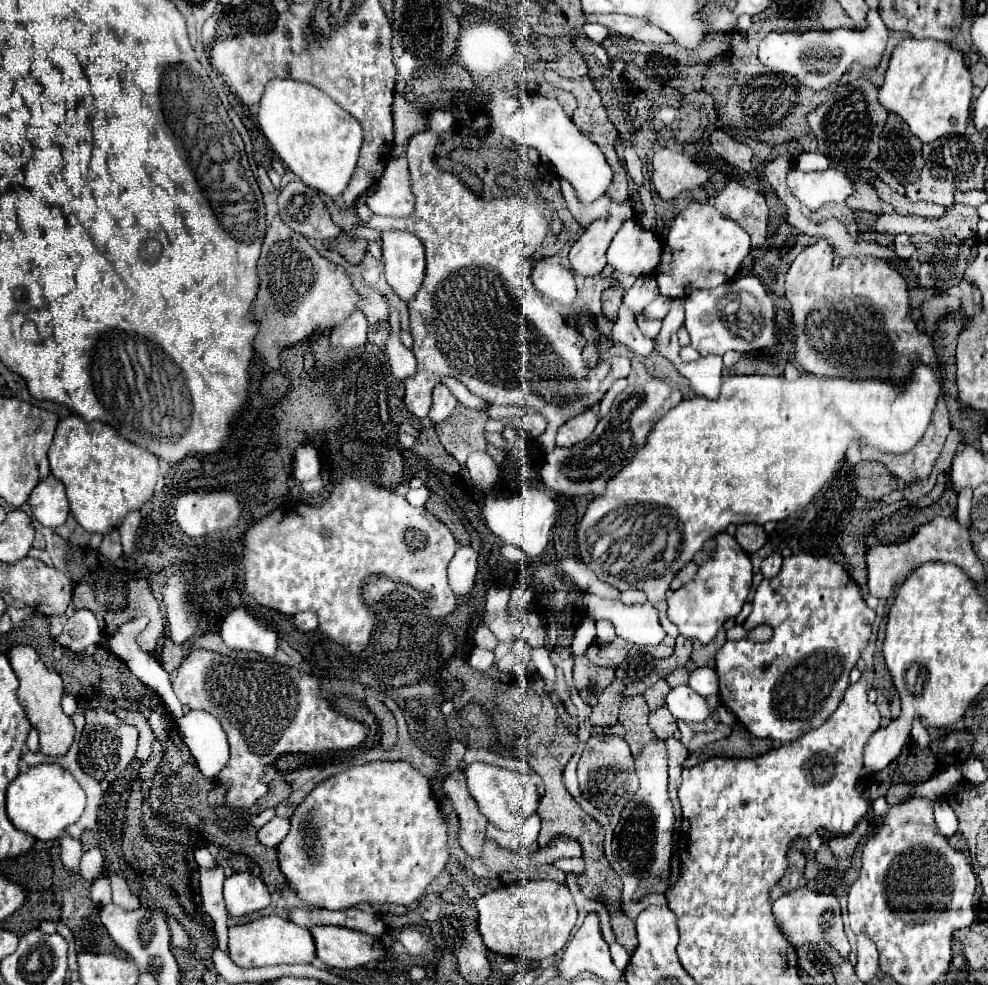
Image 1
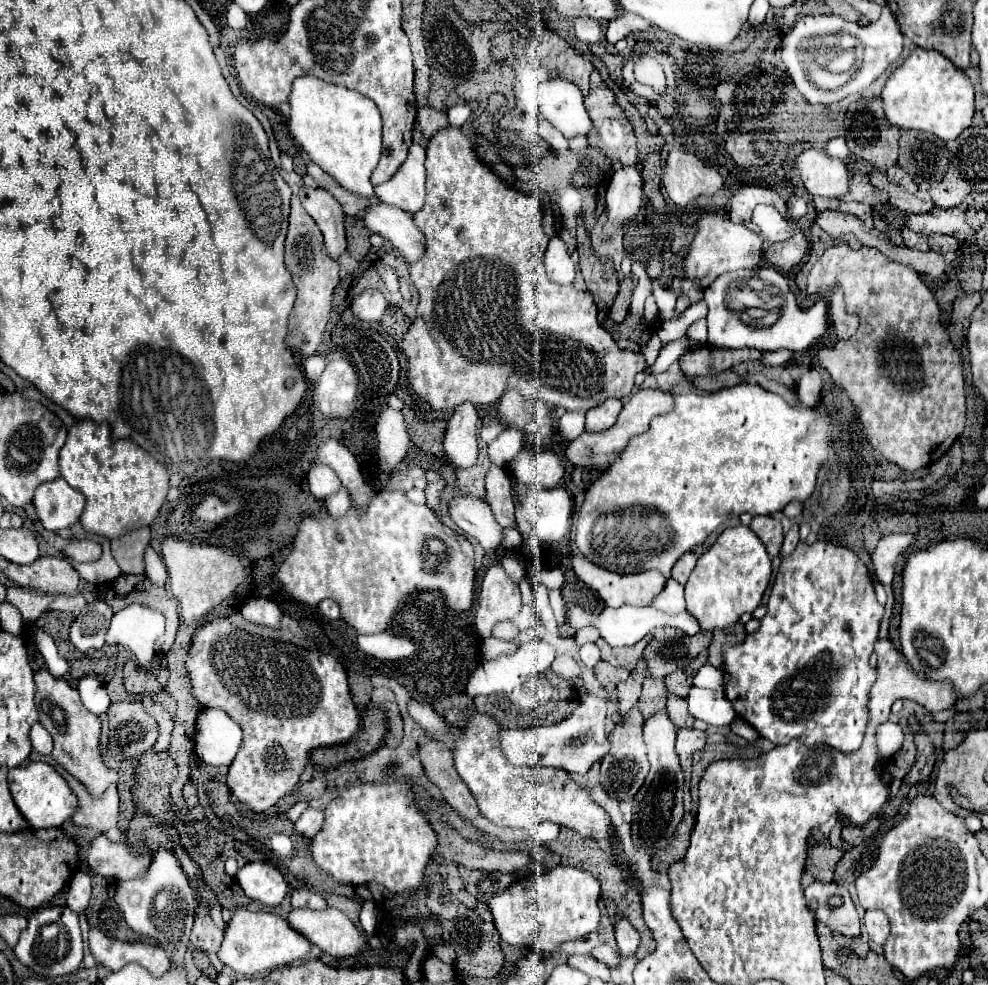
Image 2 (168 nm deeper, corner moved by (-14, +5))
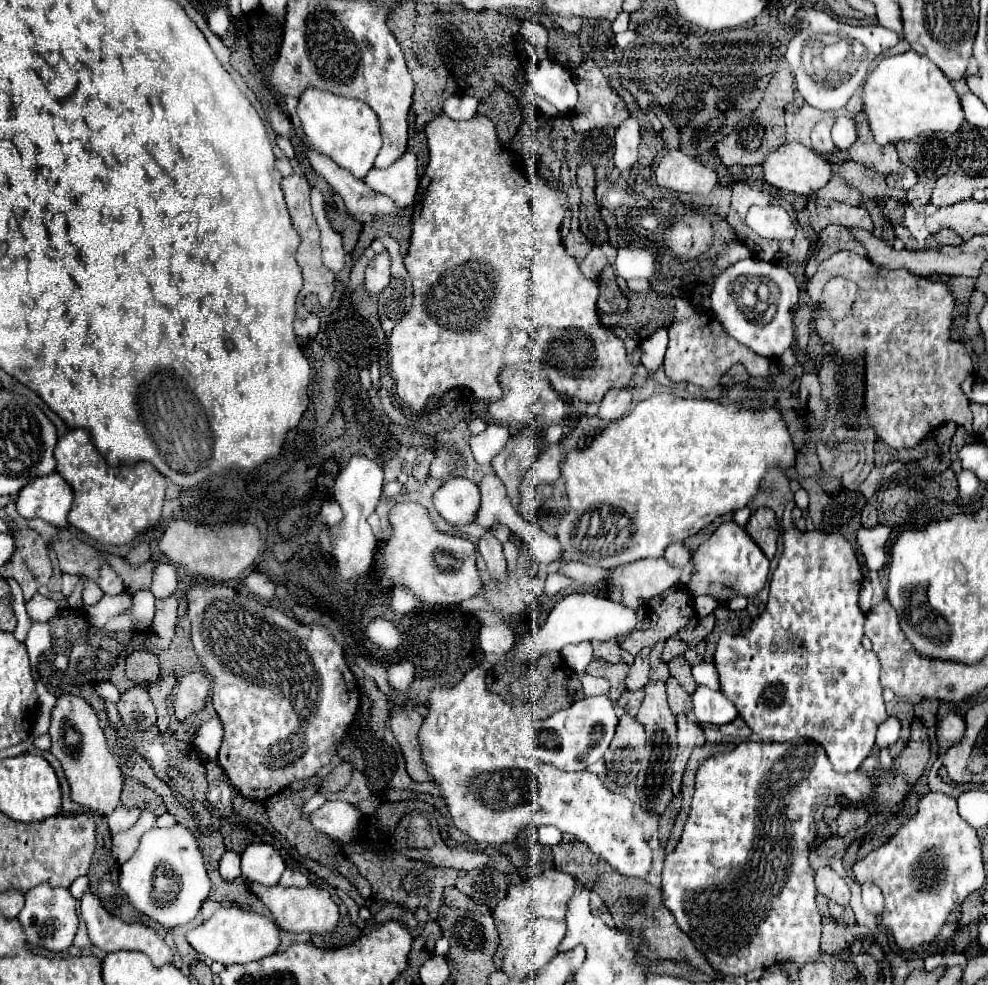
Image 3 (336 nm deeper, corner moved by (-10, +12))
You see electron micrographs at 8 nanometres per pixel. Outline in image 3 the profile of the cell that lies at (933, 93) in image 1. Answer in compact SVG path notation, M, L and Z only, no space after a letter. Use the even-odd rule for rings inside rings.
M914 50L880 60L868 74L860 98L874 140L880 146L914 140L924 132L956 132L964 122L960 98L950 80L930 58L918 56Z

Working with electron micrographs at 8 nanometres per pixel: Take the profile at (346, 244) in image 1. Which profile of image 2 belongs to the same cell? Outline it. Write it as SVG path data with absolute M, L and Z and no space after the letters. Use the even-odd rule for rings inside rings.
M346 217L346 237L348 237L348 253L354 259L364 259L372 249L370 245L370 229L360 221L360 217Z

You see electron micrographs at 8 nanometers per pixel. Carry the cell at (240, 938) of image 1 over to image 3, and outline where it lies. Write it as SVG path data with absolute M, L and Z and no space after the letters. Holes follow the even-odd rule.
M222 906L218 908L208 920L204 920L200 926L194 926L188 930L186 940L190 946L216 962L222 962L224 966L228 964L248 964L252 960L260 960L268 954L274 954L280 944L278 936L278 926L274 920L260 916L250 910L242 910L238 906Z

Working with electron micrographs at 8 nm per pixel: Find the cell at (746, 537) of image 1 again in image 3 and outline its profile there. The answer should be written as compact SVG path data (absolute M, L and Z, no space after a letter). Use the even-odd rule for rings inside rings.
M758 508L746 528L748 536L758 544L758 548L766 554L766 558L774 558L776 554L776 540L778 540L778 526L776 526L776 516L770 508Z

